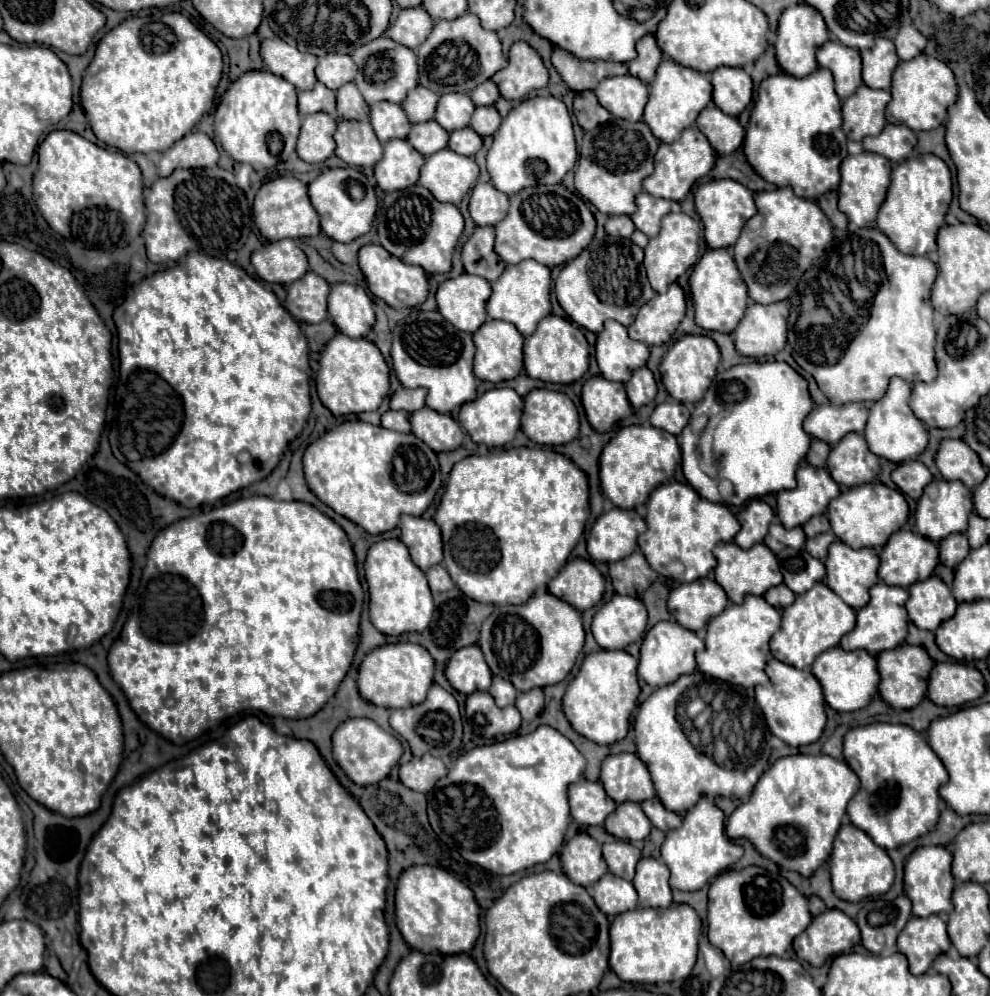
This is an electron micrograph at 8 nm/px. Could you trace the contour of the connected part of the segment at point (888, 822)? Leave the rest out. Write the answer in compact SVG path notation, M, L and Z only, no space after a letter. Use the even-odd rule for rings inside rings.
M871 723L845 735L845 761L859 777L859 791L847 805L853 825L865 829L881 849L897 849L935 829L939 819L939 787L949 775L921 733L907 725Z

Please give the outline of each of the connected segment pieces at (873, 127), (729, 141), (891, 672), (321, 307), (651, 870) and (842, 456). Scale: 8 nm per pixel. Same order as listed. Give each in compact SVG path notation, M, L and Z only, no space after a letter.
M861 85L851 97L843 101L843 133L847 139L863 141L863 137L877 135L885 127L885 107L891 101L889 91Z
M715 105L705 107L697 117L697 127L719 155L733 153L745 137L745 129L731 115L721 113Z
M899 645L897 649L885 651L877 655L877 671L881 673L881 685L877 685L879 697L893 709L911 709L915 707L927 693L927 679L933 669L933 661L923 647L915 645Z
M313 271L293 281L287 289L287 311L305 323L321 323L327 319L327 295L329 283Z
M643 857L637 863L633 887L639 895L639 907L669 907L673 901L669 887L669 869L653 857Z
M849 433L831 449L827 469L839 485L865 485L879 475L879 457L869 451L863 435Z

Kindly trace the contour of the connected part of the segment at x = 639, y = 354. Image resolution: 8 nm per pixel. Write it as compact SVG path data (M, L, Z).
M605 321L605 329L597 335L595 359L605 379L625 383L633 371L647 363L649 347L629 339L627 329L621 323Z

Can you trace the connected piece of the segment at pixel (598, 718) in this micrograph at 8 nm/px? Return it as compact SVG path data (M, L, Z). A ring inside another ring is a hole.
M601 649L583 659L579 673L563 695L563 711L577 733L599 745L613 745L629 731L629 717L635 709L637 695L637 659L627 651Z

